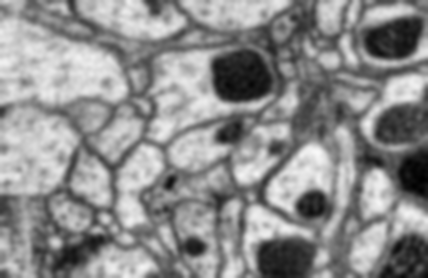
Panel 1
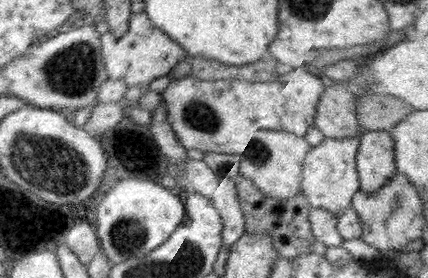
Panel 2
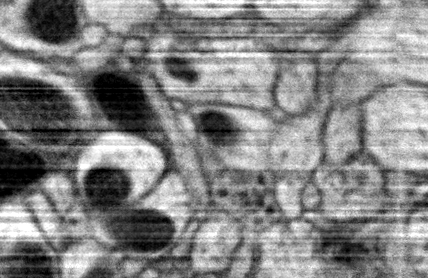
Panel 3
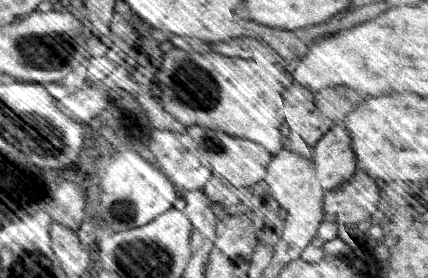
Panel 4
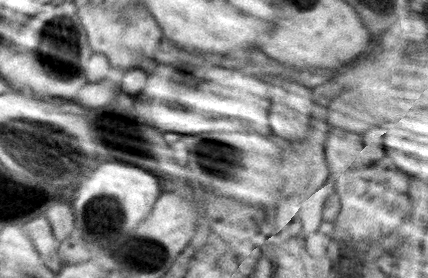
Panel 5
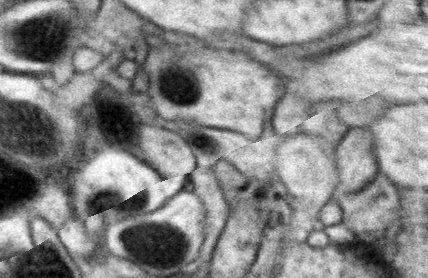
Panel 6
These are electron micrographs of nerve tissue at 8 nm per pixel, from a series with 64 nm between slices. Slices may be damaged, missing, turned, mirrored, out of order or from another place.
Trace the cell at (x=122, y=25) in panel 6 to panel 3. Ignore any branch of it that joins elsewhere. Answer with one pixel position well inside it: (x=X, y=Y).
(x=120, y=5)

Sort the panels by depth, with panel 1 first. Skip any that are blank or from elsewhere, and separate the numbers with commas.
1, 4, 6, 2, 3, 5

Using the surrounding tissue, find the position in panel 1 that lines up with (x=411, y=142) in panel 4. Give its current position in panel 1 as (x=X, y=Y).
(x=8, y=162)

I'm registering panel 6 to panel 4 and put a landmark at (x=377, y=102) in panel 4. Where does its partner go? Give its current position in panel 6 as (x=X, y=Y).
(x=394, y=110)

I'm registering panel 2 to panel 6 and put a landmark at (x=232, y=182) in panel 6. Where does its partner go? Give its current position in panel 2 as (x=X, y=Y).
(x=249, y=198)

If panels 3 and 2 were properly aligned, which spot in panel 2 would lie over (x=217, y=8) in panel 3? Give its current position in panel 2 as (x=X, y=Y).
(x=239, y=54)

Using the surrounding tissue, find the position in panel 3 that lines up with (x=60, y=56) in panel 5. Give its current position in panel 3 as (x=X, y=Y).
(x=57, y=22)

